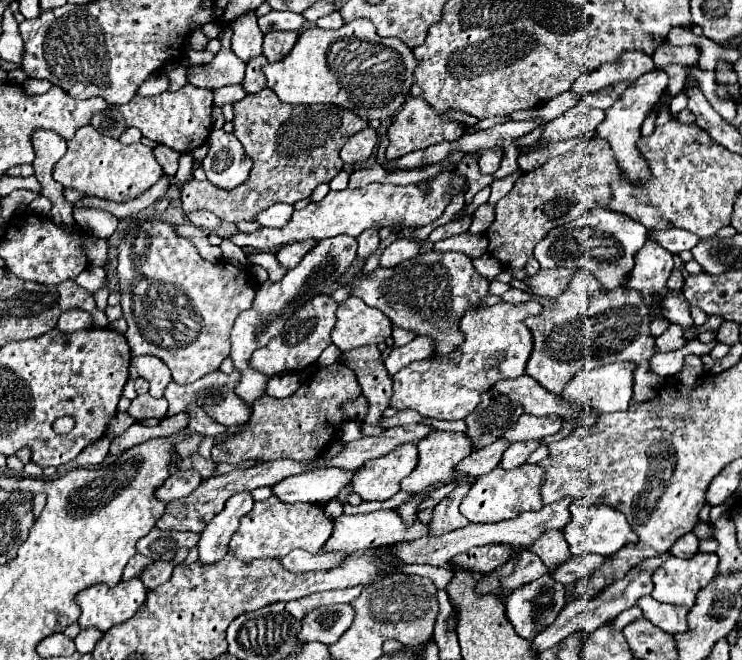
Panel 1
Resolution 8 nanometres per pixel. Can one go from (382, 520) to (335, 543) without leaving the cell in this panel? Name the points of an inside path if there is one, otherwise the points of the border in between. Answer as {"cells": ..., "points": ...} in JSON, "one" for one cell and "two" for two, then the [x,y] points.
{"cells":"one","points":[[359,534]]}

